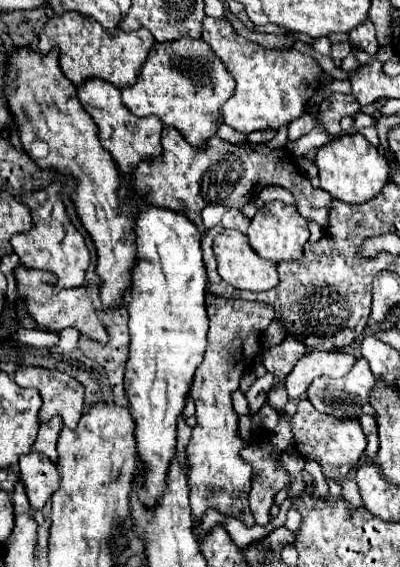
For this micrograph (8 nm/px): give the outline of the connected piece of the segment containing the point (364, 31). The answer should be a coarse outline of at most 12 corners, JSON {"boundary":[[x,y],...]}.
{"boundary":[[372,21],[358,25],[350,35],[350,43],[374,55],[378,41]]}

